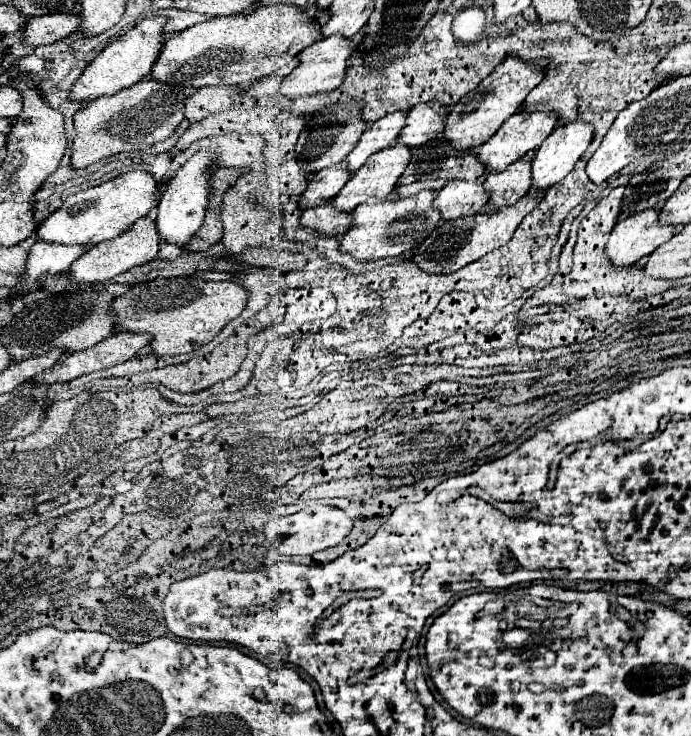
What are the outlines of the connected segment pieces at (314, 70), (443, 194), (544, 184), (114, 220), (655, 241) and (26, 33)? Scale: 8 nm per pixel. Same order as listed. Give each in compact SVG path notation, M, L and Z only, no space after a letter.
M333 34L329 38L321 38L317 40L313 46L305 48L297 60L299 66L289 74L283 76L281 80L277 80L277 74L259 78L255 84L251 84L247 90L243 90L243 96L259 100L259 98L301 98L301 96L309 96L309 94L323 94L323 92L331 92L335 88L341 86L343 76L345 76L345 68L347 68L347 58L353 54L353 46L351 40L345 40L341 34Z
M479 180L451 182L437 192L433 208L441 210L441 220L463 218L465 214L477 214L487 202L487 190Z
M587 122L557 126L553 134L537 148L531 162L531 186L547 190L563 180L593 138L593 128Z
M133 170L127 174L121 174L109 182L103 182L101 186L77 192L69 196L61 208L51 212L43 222L37 224L37 238L53 244L81 244L81 246L95 246L99 242L111 240L125 230L131 228L131 224L139 218L143 218L151 208L155 208L159 202L157 182L151 174Z
M647 208L617 222L605 246L605 256L611 266L631 266L675 234L673 226L657 224L657 214L655 208Z
M47 14L29 18L23 30L23 44L37 48L43 44L53 44L79 28L79 16L75 14Z

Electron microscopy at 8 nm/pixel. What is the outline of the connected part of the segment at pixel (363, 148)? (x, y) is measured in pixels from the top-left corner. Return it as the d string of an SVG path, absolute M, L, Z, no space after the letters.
M393 112L393 114L383 116L379 122L375 122L369 130L365 130L361 140L353 148L353 152L345 158L349 174L357 172L371 154L389 146L397 138L403 126L405 126L405 112Z

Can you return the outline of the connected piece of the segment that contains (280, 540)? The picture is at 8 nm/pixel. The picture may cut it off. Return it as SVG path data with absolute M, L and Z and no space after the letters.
M313 504L307 506L291 516L283 516L277 520L271 520L265 526L265 536L267 540L283 554L299 554L299 556L311 556L319 550L325 550L329 546L339 544L351 530L351 518L341 512L339 508L333 506L323 506L323 504Z

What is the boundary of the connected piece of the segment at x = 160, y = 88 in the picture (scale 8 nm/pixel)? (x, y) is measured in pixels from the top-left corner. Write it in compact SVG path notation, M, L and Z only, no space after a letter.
M141 80L113 96L101 96L85 104L73 116L75 138L71 146L71 168L87 168L119 152L147 150L169 138L183 120L183 100L185 94L181 88L171 88L155 80Z

